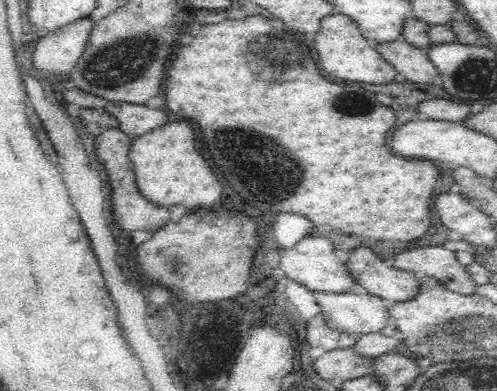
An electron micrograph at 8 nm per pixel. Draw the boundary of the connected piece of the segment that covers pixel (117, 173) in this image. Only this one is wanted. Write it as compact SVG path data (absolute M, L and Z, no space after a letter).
M105 127L102 134L96 139L96 152L100 162L104 164L112 187L112 206L116 224L128 232L133 230L152 230L156 232L170 220L170 206L152 202L146 198L138 187L137 174L134 170L134 163L130 158L133 136L128 135L119 127Z

